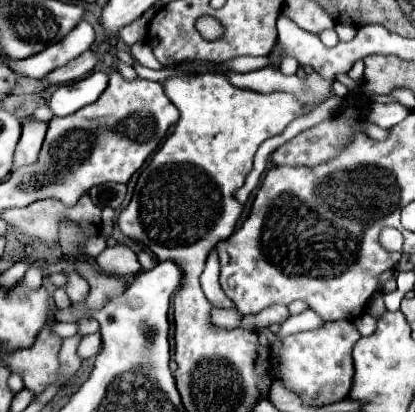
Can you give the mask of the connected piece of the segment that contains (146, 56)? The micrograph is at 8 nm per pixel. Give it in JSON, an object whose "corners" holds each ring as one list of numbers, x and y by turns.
{"corners":[[135,43,135,45,131,45,131,55,135,53,135,59,141,63,141,65,145,65,145,67,149,67,149,69,161,69,161,65,159,65,159,61,155,61,155,55,151,53,151,47,149,45,143,45,143,43]]}

